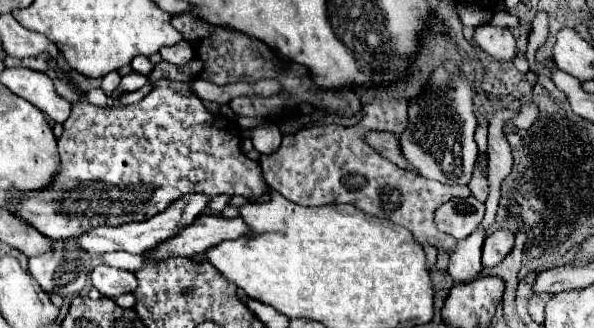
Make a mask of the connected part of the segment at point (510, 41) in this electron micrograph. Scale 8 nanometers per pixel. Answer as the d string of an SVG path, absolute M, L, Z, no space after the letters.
M480 25L474 33L474 43L488 53L494 61L512 61L516 57L516 39L510 29L500 29L492 25Z

